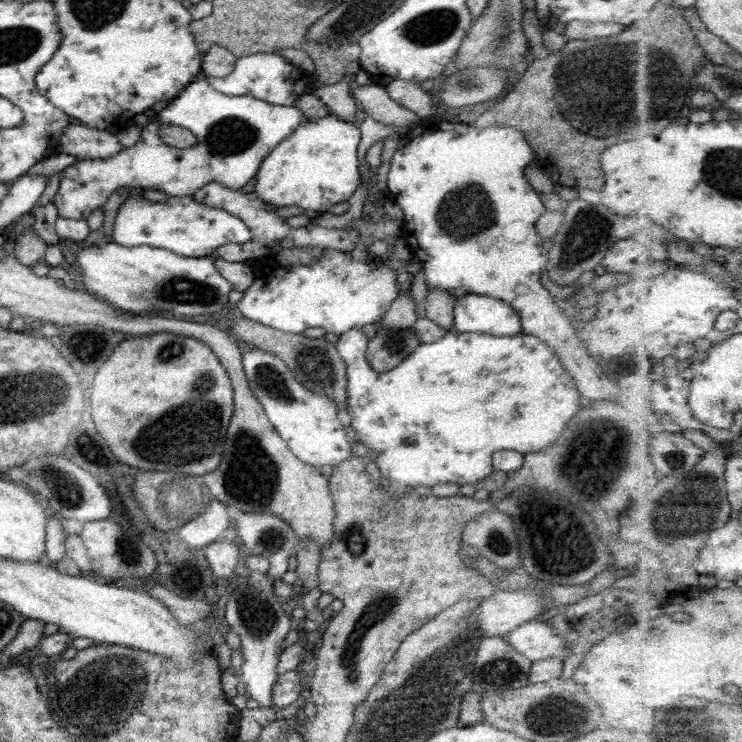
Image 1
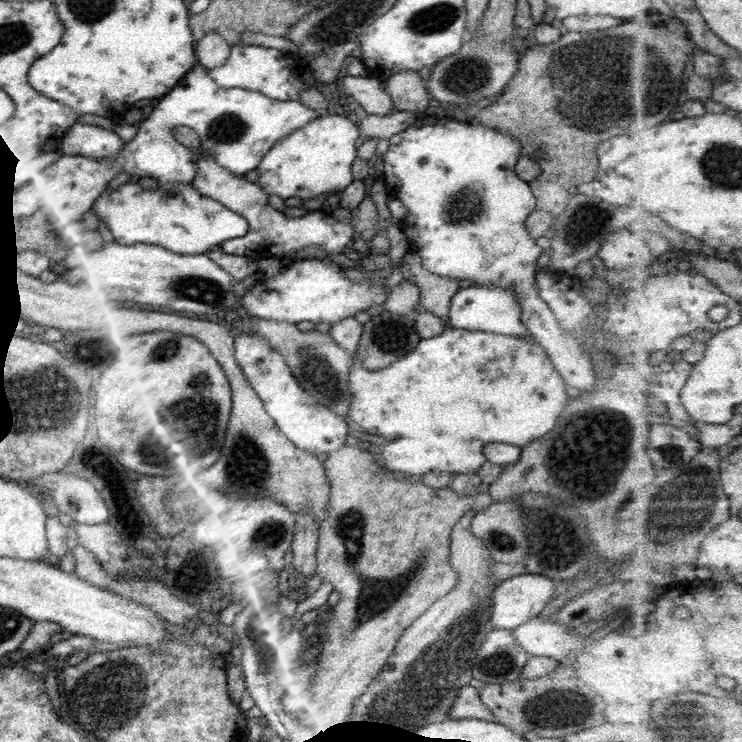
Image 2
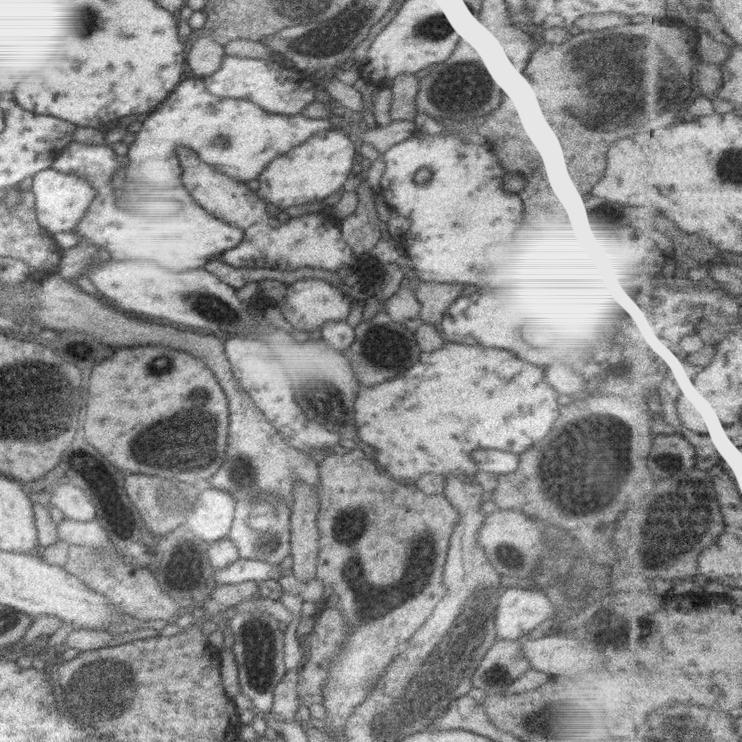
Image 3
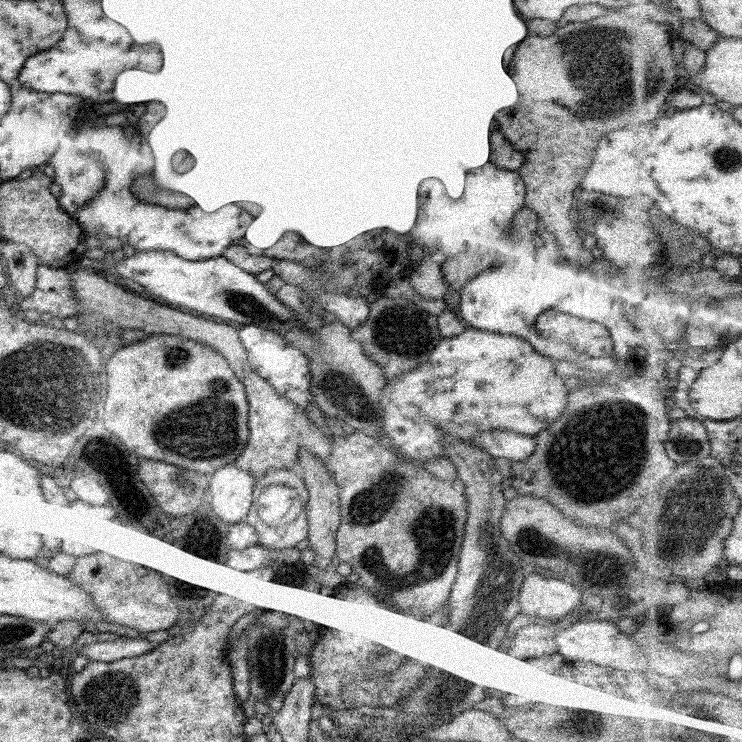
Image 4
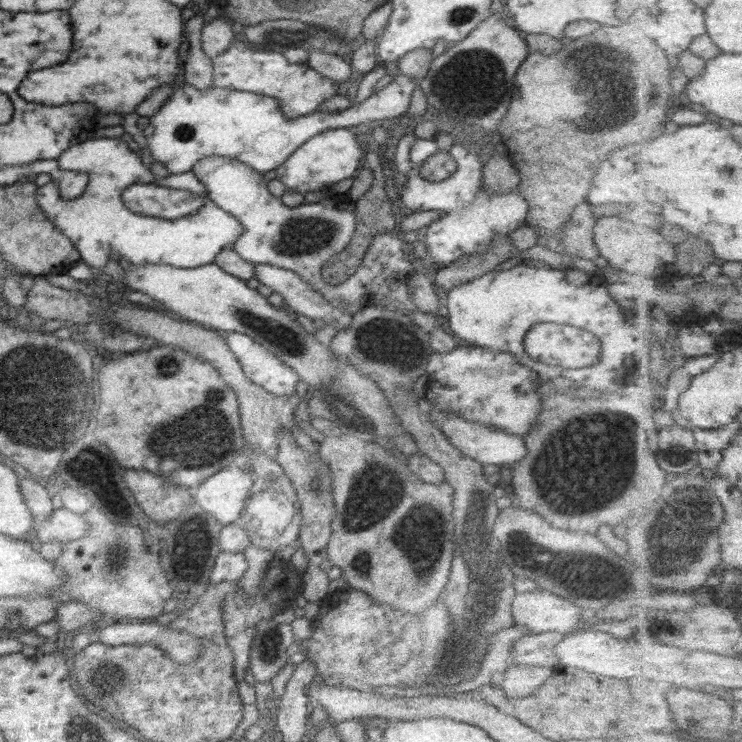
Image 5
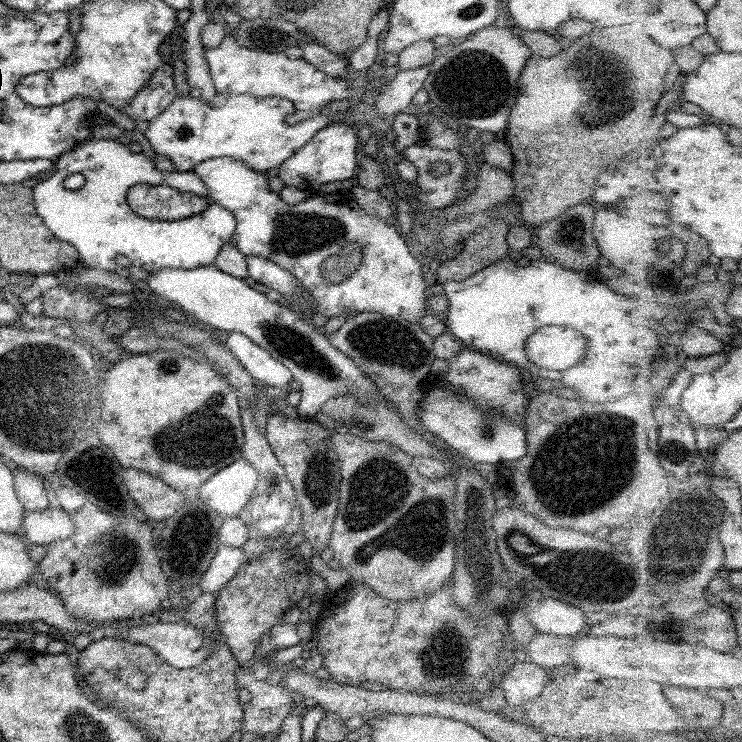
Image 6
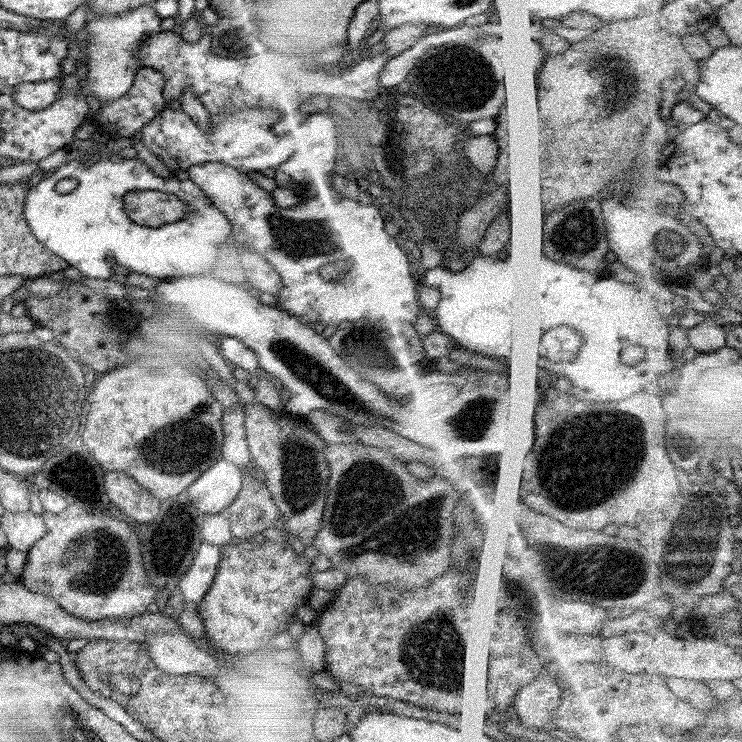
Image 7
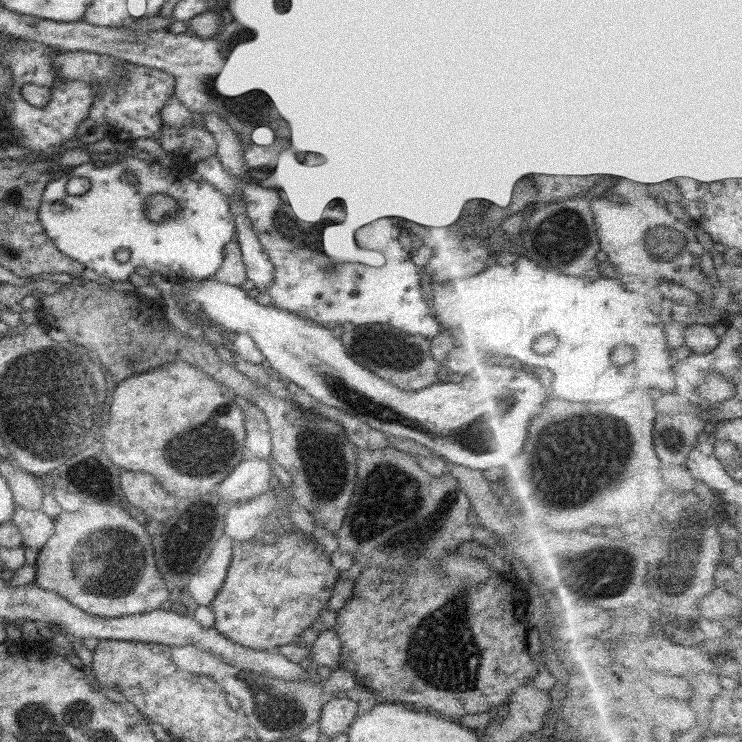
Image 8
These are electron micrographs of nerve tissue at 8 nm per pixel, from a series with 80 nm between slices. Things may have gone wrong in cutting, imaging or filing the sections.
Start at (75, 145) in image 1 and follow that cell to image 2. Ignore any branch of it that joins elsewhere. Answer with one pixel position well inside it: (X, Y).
(87, 140)

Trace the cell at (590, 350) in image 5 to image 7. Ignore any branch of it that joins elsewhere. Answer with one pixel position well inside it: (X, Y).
(560, 346)

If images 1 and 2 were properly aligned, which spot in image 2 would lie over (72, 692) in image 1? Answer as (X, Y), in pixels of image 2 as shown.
(76, 698)

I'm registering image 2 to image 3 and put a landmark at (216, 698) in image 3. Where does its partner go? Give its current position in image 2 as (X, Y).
(225, 700)

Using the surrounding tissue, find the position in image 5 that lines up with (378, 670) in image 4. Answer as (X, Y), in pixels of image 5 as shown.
(375, 653)

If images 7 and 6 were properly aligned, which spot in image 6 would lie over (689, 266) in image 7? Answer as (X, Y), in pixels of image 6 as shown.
(683, 272)

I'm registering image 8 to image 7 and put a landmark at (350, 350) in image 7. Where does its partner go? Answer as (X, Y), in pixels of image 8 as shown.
(359, 350)

